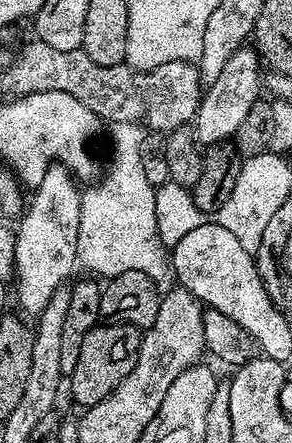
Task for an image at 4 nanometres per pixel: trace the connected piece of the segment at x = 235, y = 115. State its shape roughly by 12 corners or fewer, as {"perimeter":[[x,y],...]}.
{"perimeter":[[256,49],[234,51],[202,93],[191,129],[232,139],[263,90]]}

